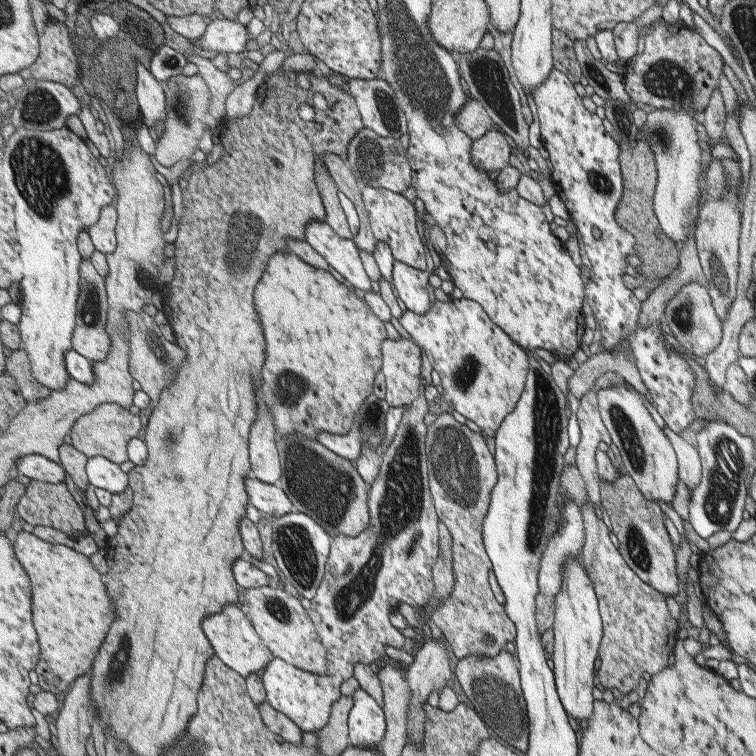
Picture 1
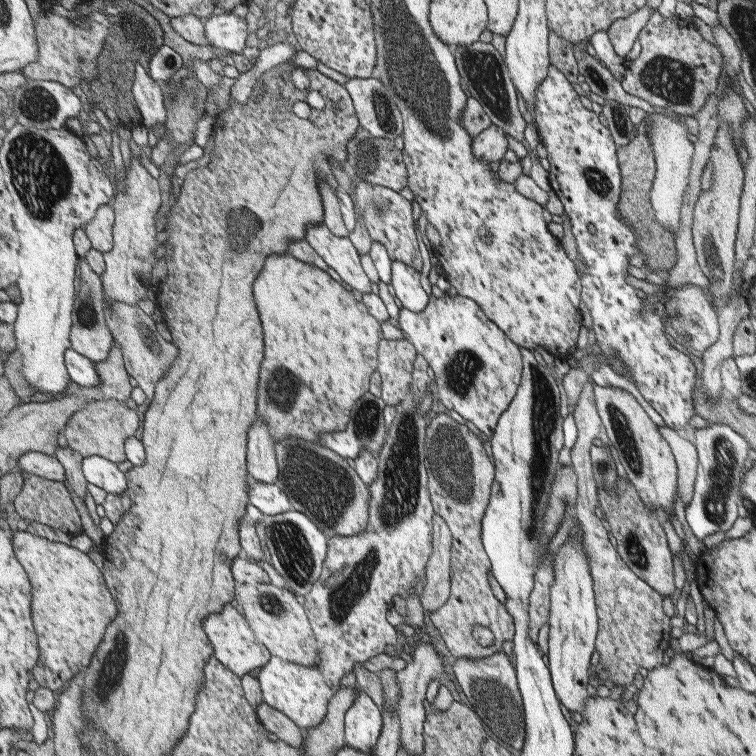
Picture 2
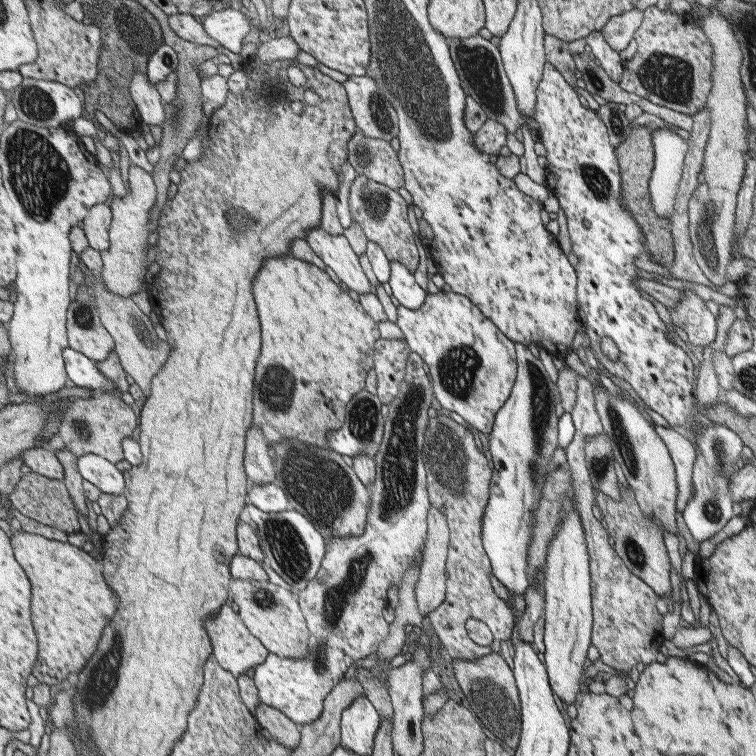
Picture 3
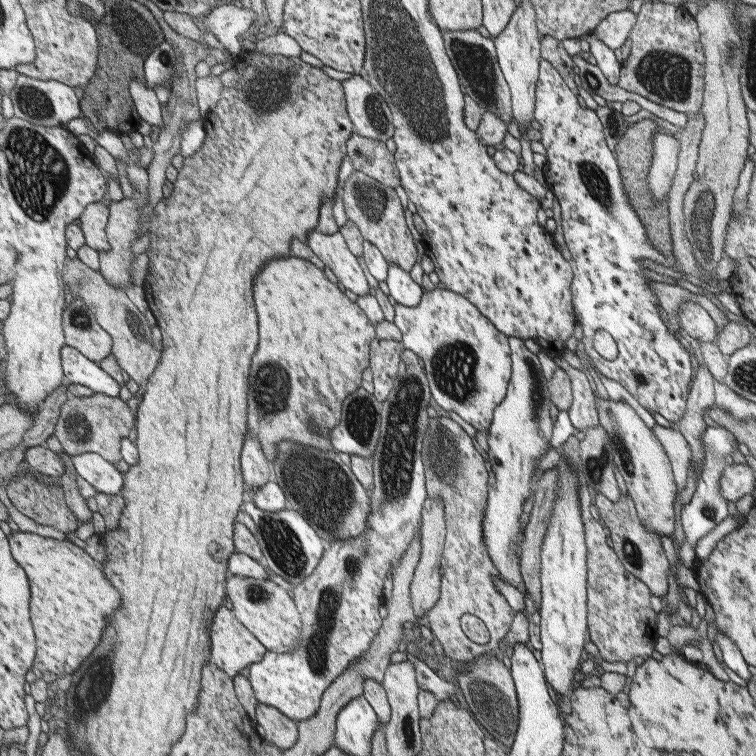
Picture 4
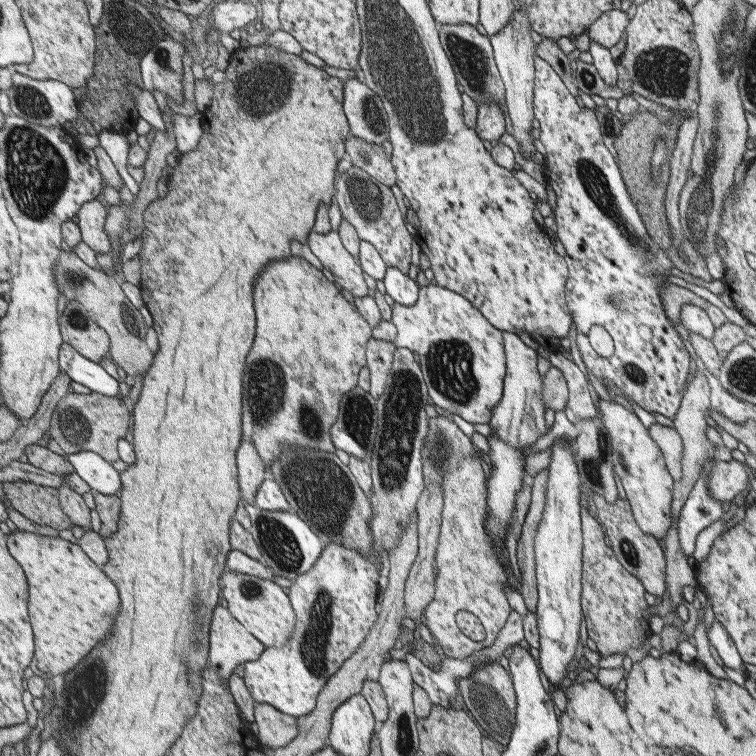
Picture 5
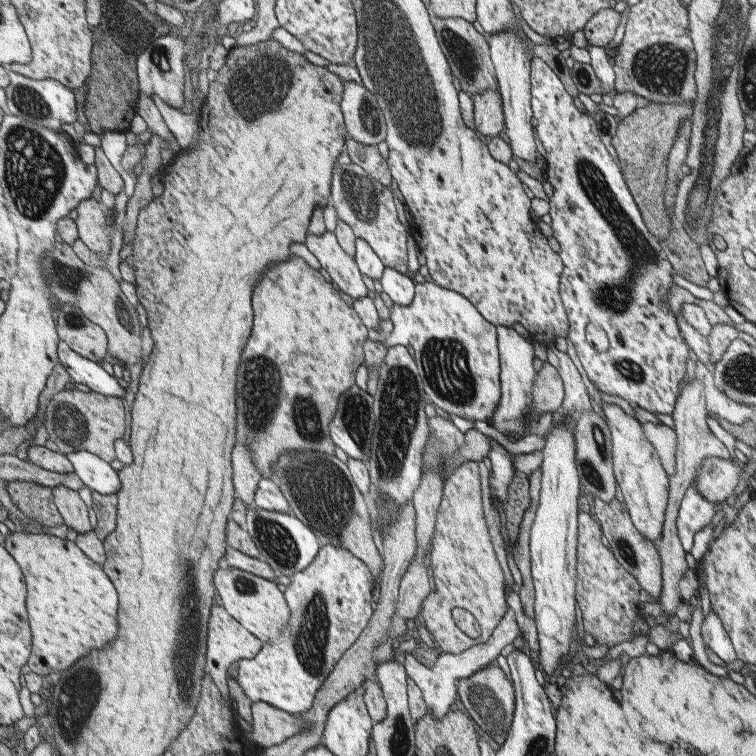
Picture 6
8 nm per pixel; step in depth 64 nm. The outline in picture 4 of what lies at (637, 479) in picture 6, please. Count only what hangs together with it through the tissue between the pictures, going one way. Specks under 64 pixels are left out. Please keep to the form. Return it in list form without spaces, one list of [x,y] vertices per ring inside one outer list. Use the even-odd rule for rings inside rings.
[[[595,394],[594,404],[598,422],[607,436],[619,450],[620,458],[615,458],[617,471],[621,472],[625,481],[625,492],[631,498],[641,524],[645,530],[655,532],[660,536],[671,535],[673,532],[673,498],[675,498],[675,484],[669,460],[648,428],[637,414],[624,401],[613,402],[602,400]]]

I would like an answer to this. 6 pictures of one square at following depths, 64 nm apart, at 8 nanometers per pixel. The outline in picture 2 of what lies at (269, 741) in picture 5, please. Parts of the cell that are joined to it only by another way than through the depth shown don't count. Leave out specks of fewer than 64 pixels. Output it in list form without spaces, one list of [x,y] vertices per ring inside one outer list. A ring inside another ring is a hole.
[[[265,702],[261,703],[257,710],[259,720],[261,720],[267,730],[271,730],[282,741],[291,744],[295,748],[303,746],[303,732],[301,732],[301,727],[284,712],[269,706]]]

